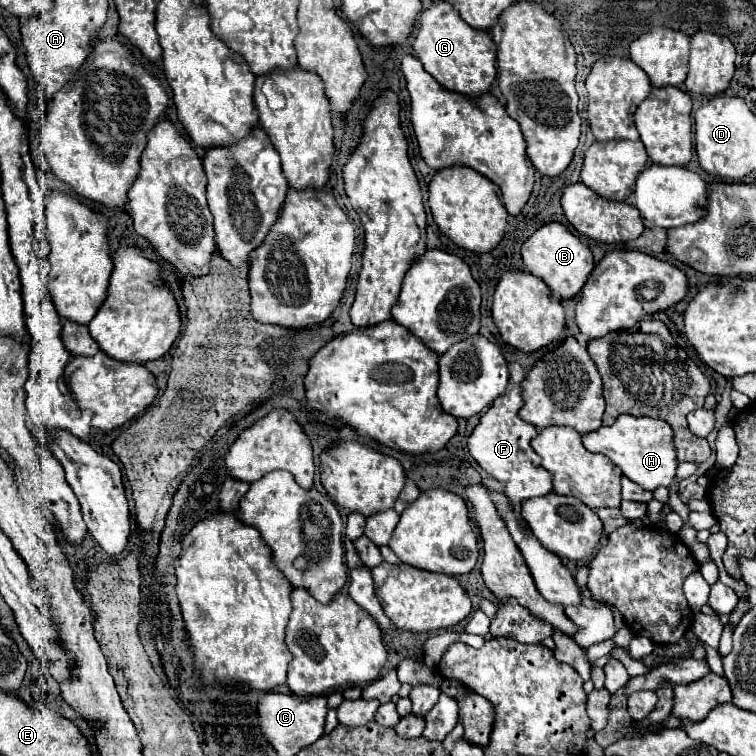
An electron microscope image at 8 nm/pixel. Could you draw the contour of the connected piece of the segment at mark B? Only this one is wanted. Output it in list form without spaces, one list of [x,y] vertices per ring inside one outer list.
[[[550,222],[542,226],[524,242],[522,260],[528,272],[538,276],[552,292],[556,292],[564,300],[574,298],[586,284],[590,272],[594,270],[594,258],[590,248],[582,244],[582,240],[576,234],[572,234],[566,226],[558,222]]]

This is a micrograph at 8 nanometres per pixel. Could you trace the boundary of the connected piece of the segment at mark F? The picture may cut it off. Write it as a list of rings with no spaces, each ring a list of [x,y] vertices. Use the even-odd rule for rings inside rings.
[[[512,362],[510,364],[510,382],[508,382],[506,392],[502,396],[498,396],[492,402],[492,406],[482,414],[480,424],[474,428],[474,432],[468,438],[470,456],[492,478],[496,478],[496,480],[506,484],[504,494],[510,498],[510,502],[514,506],[514,512],[516,512],[516,516],[518,516],[518,520],[522,524],[524,524],[524,520],[520,518],[520,504],[522,504],[522,500],[534,498],[534,496],[546,496],[552,490],[550,474],[546,470],[542,470],[540,456],[530,446],[530,442],[538,434],[538,430],[518,416],[518,410],[524,404],[522,388],[520,388],[524,378],[526,378],[524,368],[520,364],[516,364],[516,362]]]

